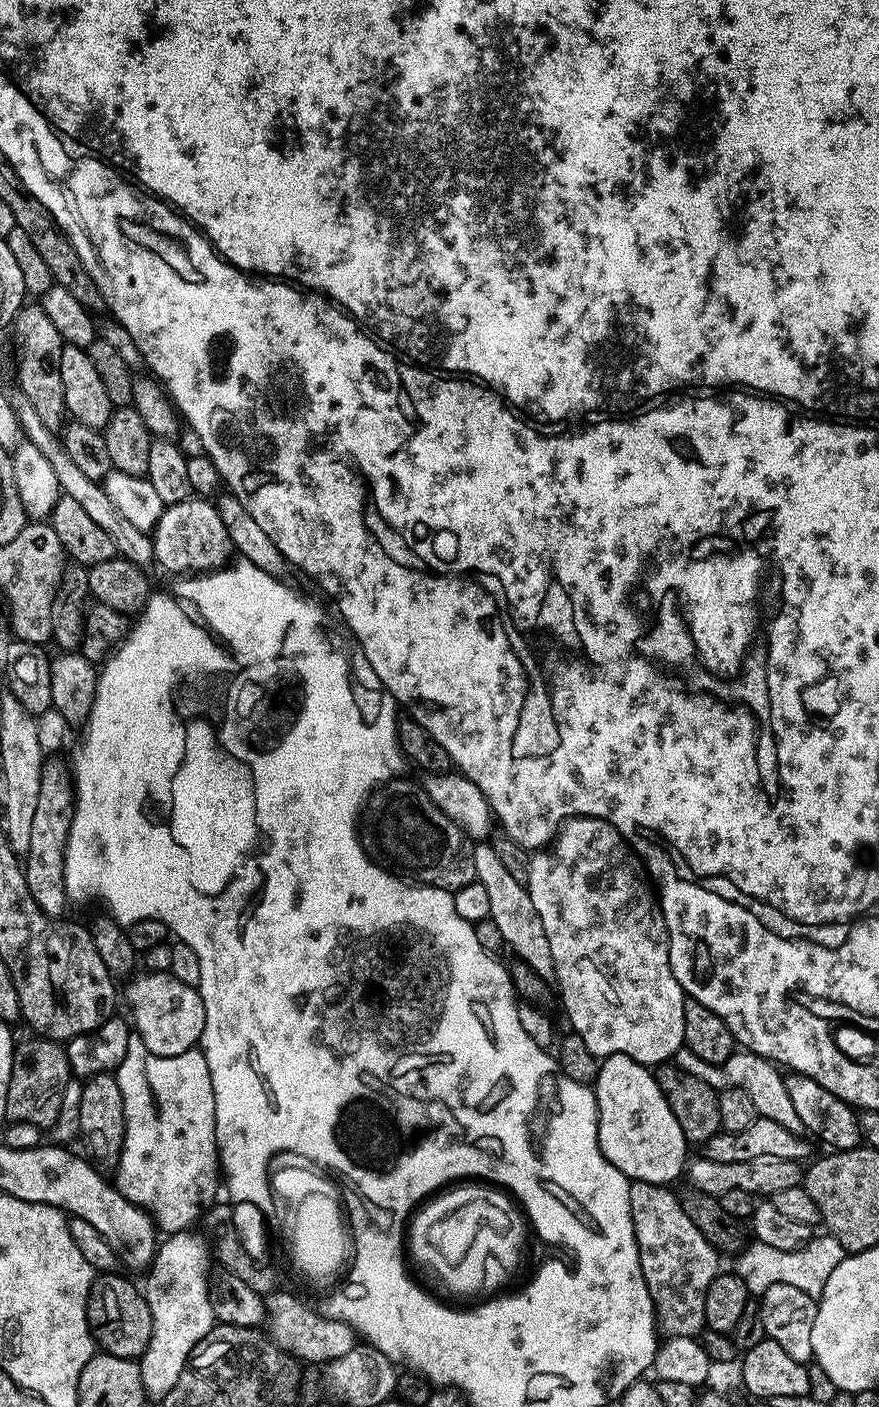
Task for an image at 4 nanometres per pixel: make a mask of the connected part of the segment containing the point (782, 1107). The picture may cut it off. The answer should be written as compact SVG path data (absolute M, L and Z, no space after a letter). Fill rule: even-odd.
M682 1047L676 1051L674 1063L686 1074L694 1074L694 1078L702 1078L702 1082L706 1082L711 1088L746 1090L746 1094L750 1094L759 1115L770 1118L770 1122L778 1122L778 1126L786 1126L786 1130L791 1132L804 1132L802 1118L798 1118L798 1114L791 1104L790 1094L786 1094L786 1082L781 1069L771 1060L747 1050L736 1050L733 1051L730 1058L726 1058L726 1062L711 1064L710 1062L702 1062L702 1058L698 1058L698 1054L694 1054L694 1050Z

